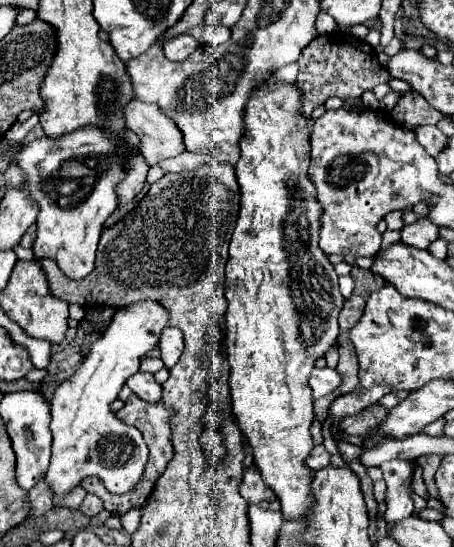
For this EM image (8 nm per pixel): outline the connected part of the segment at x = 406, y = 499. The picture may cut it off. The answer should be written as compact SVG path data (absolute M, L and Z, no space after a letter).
M388 461L380 465L384 473L384 481L388 485L386 493L386 523L394 525L412 515L414 505L410 499L410 483L412 483L412 465L410 461Z

